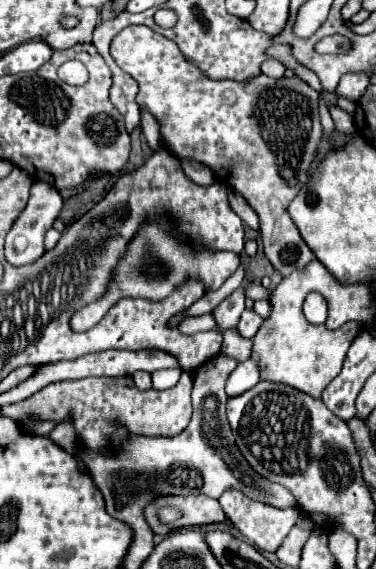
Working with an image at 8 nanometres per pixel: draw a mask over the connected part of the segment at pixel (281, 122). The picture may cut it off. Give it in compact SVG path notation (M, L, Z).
M132 25L128 29L122 29L114 37L110 53L118 67L138 81L140 93L136 101L142 109L150 111L162 125L162 137L168 149L172 149L172 153L178 157L190 157L200 163L206 163L224 183L244 195L244 199L260 219L260 237L264 253L274 265L274 269L282 277L288 277L292 271L306 267L314 257L304 239L300 237L298 227L288 213L288 205L310 179L310 165L322 139L318 91L314 91L302 79L272 79L266 75L256 77L256 81L248 81L248 85L238 85L236 81L212 81L184 59L176 43L144 25Z

